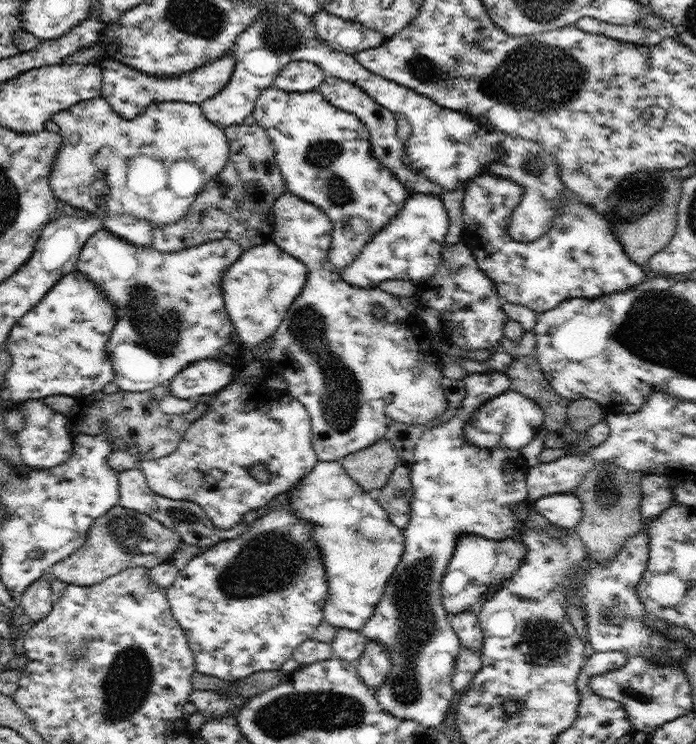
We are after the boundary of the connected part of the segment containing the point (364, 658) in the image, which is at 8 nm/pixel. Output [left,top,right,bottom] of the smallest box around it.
[357,640,390,692]

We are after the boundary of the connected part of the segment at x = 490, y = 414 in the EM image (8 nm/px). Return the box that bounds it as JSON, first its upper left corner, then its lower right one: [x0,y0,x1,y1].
[464,390,545,449]

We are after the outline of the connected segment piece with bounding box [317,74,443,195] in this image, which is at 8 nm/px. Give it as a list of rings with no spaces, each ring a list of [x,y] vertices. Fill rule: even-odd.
[[[325,75],[324,82],[317,88],[318,92],[336,108],[354,114],[367,128],[370,134],[370,142],[372,143],[374,158],[390,172],[395,174],[395,177],[411,193],[434,194],[441,195],[443,190],[439,184],[435,184],[428,180],[420,172],[410,171],[404,165],[404,154],[406,154],[406,145],[400,141],[397,136],[396,116],[389,109],[377,104],[363,88],[356,86],[353,82],[336,78],[332,75]]]

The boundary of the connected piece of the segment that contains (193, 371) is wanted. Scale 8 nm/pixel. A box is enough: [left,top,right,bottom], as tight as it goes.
[169,359,237,399]

